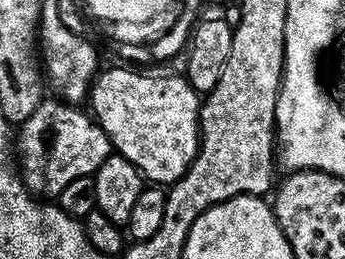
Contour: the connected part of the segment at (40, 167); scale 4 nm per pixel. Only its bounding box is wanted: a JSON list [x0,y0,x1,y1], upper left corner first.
[17,97,113,197]

